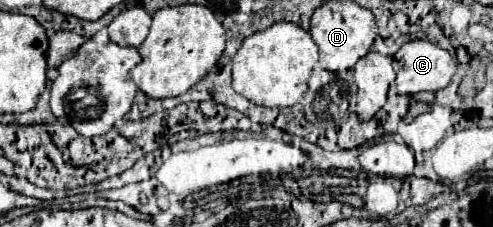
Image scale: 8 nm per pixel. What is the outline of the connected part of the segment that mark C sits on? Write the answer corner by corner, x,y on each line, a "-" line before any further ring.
415,39
399,47
399,51
393,55
393,67
397,73
395,87
399,95
413,95
421,91
439,91
449,85
451,77
457,73
457,61
445,51
439,49
437,45
425,41
425,39

